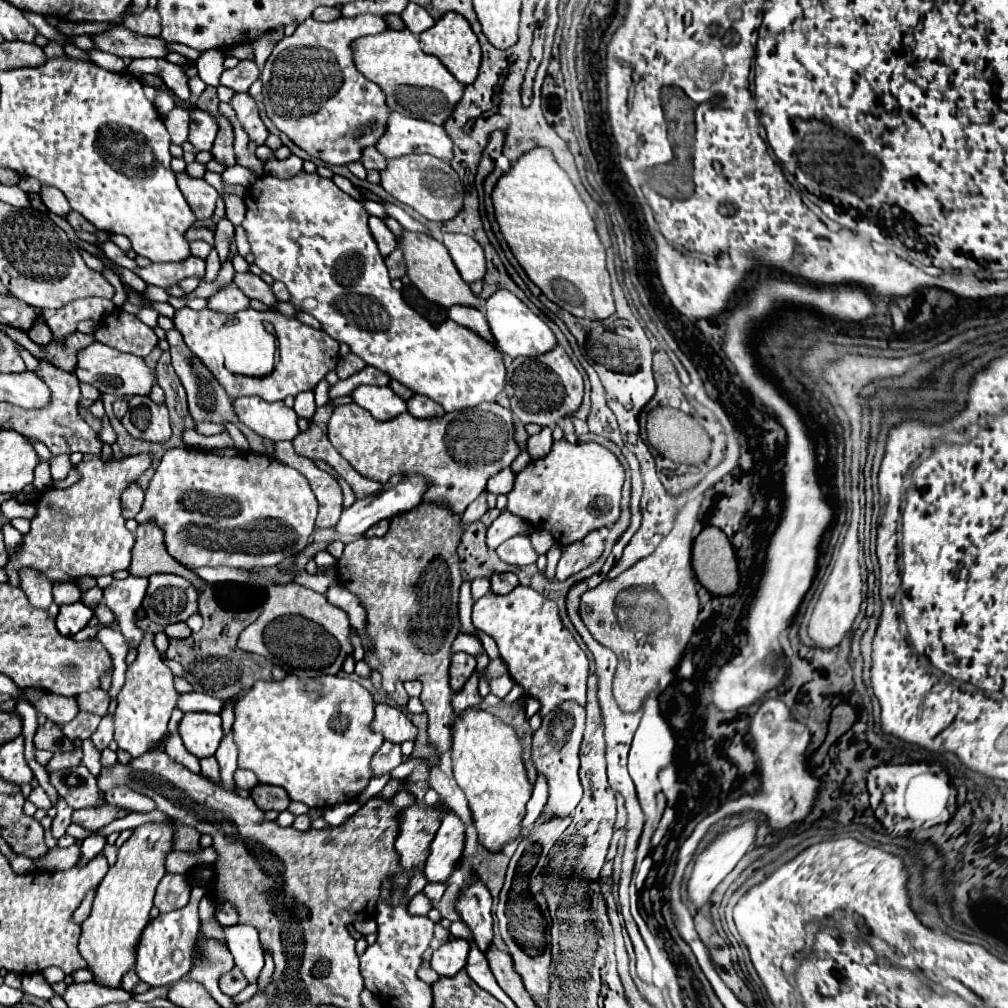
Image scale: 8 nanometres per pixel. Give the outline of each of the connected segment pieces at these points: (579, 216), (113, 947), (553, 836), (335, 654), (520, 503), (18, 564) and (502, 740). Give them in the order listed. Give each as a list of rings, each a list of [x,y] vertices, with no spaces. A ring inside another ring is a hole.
[[[532,149],[530,153],[522,155],[516,163],[512,163],[512,169],[500,177],[492,193],[492,201],[498,225],[514,257],[518,259],[526,275],[542,289],[542,293],[550,301],[554,301],[574,317],[584,317],[592,321],[608,319],[616,311],[610,275],[606,269],[606,251],[596,233],[596,225],[586,209],[586,203],[572,185],[570,177],[566,175],[564,169],[558,167],[548,149]]]
[[[144,823],[136,827],[130,839],[118,849],[116,863],[108,869],[106,877],[98,885],[92,913],[82,923],[78,949],[88,961],[88,969],[94,971],[96,981],[102,985],[118,987],[122,975],[136,963],[136,941],[150,921],[156,885],[166,875],[164,861],[174,849],[174,829],[176,827],[168,823]]]
[[[550,817],[546,823],[534,825],[530,833],[522,837],[518,843],[516,853],[510,859],[504,885],[500,889],[498,905],[496,905],[496,919],[500,927],[500,935],[512,955],[514,969],[522,977],[526,991],[530,993],[532,1001],[538,1005],[540,1001],[548,1001],[550,993],[550,935],[548,933],[548,915],[546,915],[546,899],[542,895],[544,885],[544,867],[548,863],[548,853],[564,829],[570,825],[568,817]]]
[[[296,583],[270,585],[260,617],[240,633],[238,647],[268,657],[274,665],[300,679],[336,675],[344,659],[352,655],[350,621],[340,607],[328,603],[326,595]]]
[[[560,439],[552,445],[552,451],[542,459],[532,459],[518,475],[514,489],[508,493],[508,511],[528,521],[534,529],[546,529],[558,541],[558,545],[566,547],[568,543],[582,541],[590,531],[612,527],[620,517],[620,499],[624,487],[624,467],[616,459],[616,455],[594,441],[584,443],[568,443]]]
[[[138,453],[124,459],[114,459],[110,463],[104,463],[100,457],[94,457],[90,461],[80,461],[76,465],[76,469],[82,473],[82,479],[78,483],[74,483],[68,489],[48,489],[38,499],[38,511],[36,517],[32,519],[32,529],[28,535],[24,535],[22,547],[16,551],[16,555],[10,557],[10,563],[6,565],[6,573],[10,577],[8,583],[18,587],[18,571],[22,567],[34,567],[42,571],[52,583],[76,581],[78,577],[84,575],[102,577],[102,575],[112,575],[120,569],[128,569],[134,545],[134,533],[130,533],[124,527],[124,517],[120,511],[120,495],[150,465],[152,465],[152,453]]]
[[[476,707],[464,711],[452,725],[452,773],[468,799],[482,847],[498,853],[522,835],[520,823],[526,815],[532,785],[526,777],[520,741],[510,725]]]

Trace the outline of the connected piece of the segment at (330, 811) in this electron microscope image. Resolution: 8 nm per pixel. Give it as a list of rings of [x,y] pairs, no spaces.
[[[350,801],[350,803],[340,803],[340,805],[334,805],[334,807],[328,807],[324,809],[324,819],[336,827],[336,825],[342,825],[348,817],[352,817],[352,813],[356,813],[356,809],[360,809],[362,803],[360,801]]]

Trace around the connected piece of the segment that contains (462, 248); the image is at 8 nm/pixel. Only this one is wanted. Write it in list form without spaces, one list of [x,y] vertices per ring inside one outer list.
[[[444,233],[442,243],[446,245],[454,265],[458,267],[466,283],[484,279],[486,257],[484,257],[484,249],[480,247],[480,243],[476,243],[476,239],[462,233]]]

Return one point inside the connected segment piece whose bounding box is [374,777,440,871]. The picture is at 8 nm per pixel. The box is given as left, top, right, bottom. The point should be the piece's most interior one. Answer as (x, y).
(418, 824)

